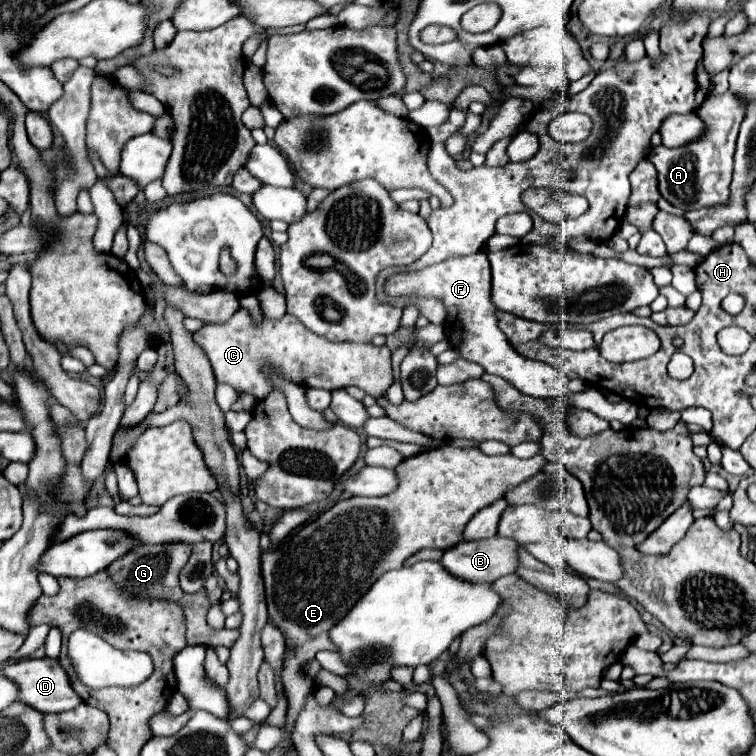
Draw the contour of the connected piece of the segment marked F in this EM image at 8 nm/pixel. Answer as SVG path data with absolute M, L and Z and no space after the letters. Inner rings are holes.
M478 251L464 257L452 257L440 263L434 263L430 267L424 267L414 273L396 273L386 279L384 291L388 297L434 297L440 299L446 307L446 321L444 331L450 341L450 345L460 353L462 359L478 363L486 373L498 375L512 383L518 391L530 397L540 399L562 399L566 397L568 403L572 403L578 409L588 409L596 415L602 415L608 421L622 421L626 427L636 419L636 405L628 399L622 403L610 403L598 391L596 387L588 385L584 391L574 393L568 389L568 379L564 373L556 371L554 367L548 367L546 363L532 361L528 357L522 357L518 351L512 349L506 335L498 327L496 319L496 305L492 303L492 275L490 275L490 263L486 251Z

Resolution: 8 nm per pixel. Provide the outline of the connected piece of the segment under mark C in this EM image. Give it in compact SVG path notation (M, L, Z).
M238 309L228 323L206 323L194 333L194 341L202 347L202 351L206 351L216 381L228 383L238 391L248 391L256 399L264 399L272 391L268 379L260 371L264 361L276 365L286 379L306 387L322 387L332 391L356 385L368 395L376 397L392 385L390 349L386 345L376 347L372 343L332 343L312 333L308 327L304 327L304 323L288 313L276 321L264 319L256 327L252 325L248 311Z

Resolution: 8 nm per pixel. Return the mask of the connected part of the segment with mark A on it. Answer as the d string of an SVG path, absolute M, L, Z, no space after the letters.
M730 91L718 97L708 95L696 111L706 123L706 133L698 141L678 149L664 149L662 145L652 149L648 159L658 169L658 189L664 199L668 199L674 207L680 207L684 211L728 203L734 145L738 137L738 127L744 119L744 111L744 103L740 103L740 99L736 99Z

